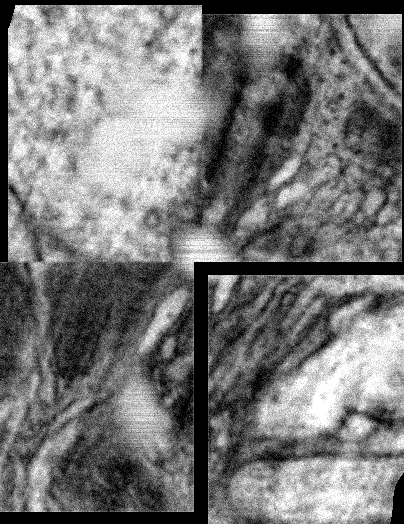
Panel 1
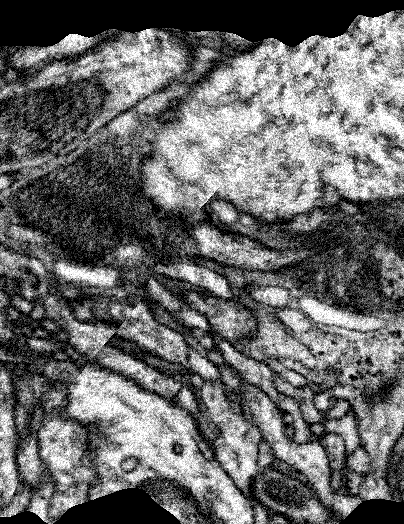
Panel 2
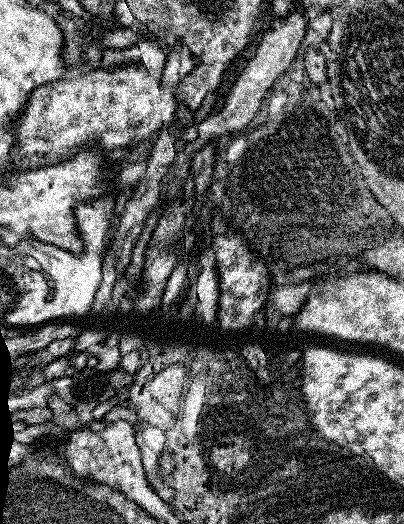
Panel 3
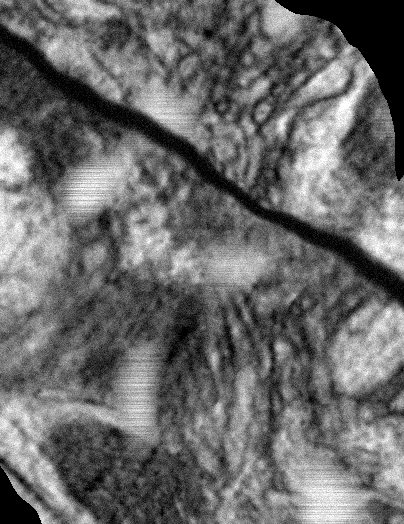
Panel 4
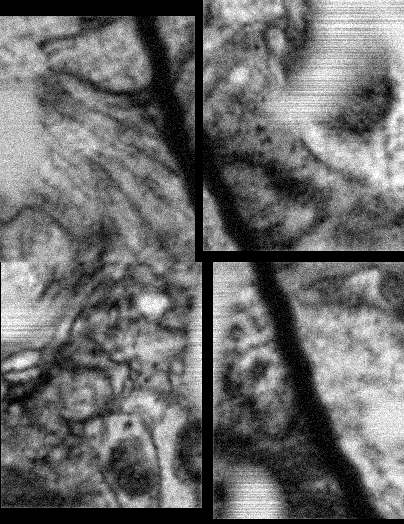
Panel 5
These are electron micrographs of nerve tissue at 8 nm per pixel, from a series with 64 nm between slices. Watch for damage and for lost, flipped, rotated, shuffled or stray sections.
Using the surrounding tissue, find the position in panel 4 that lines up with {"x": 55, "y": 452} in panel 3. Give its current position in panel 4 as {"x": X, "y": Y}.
{"x": 208, "y": 10}

